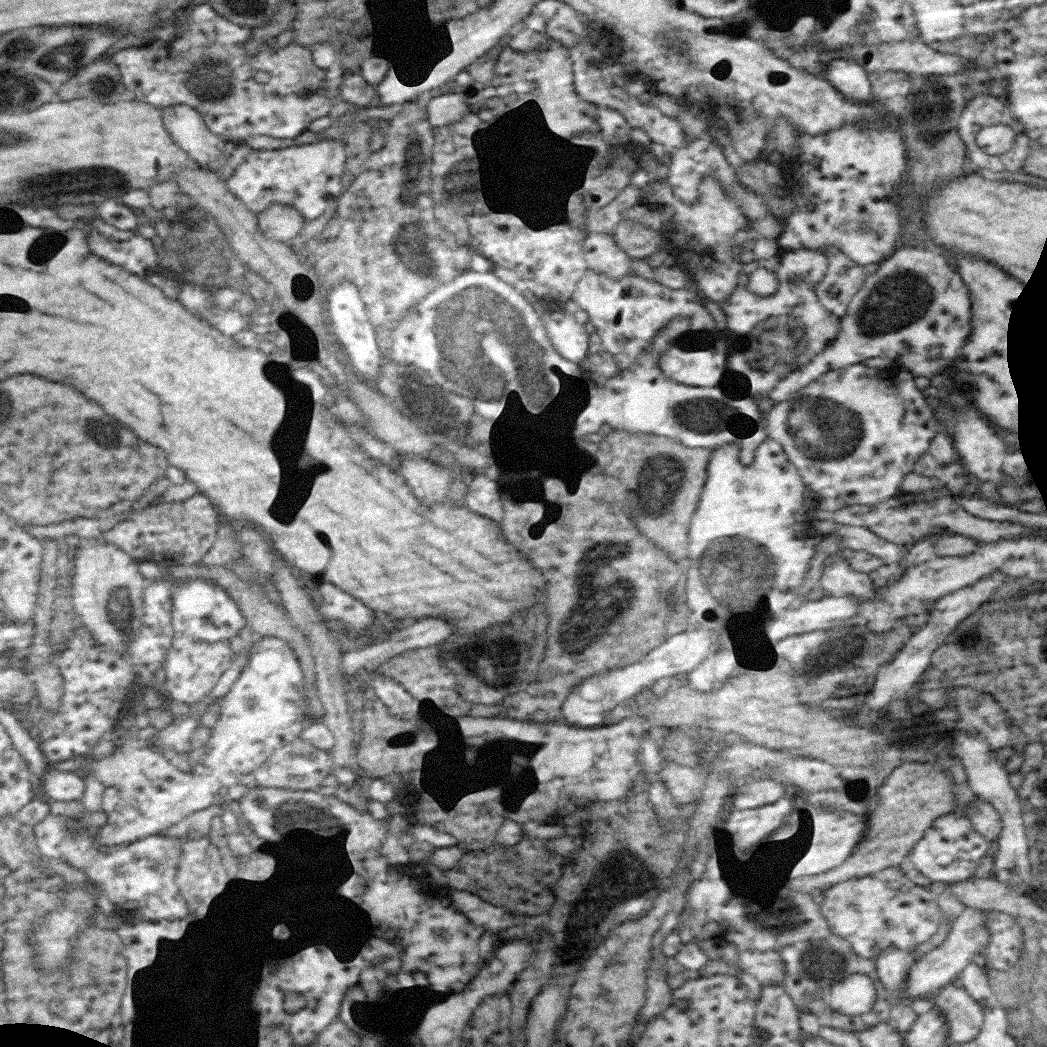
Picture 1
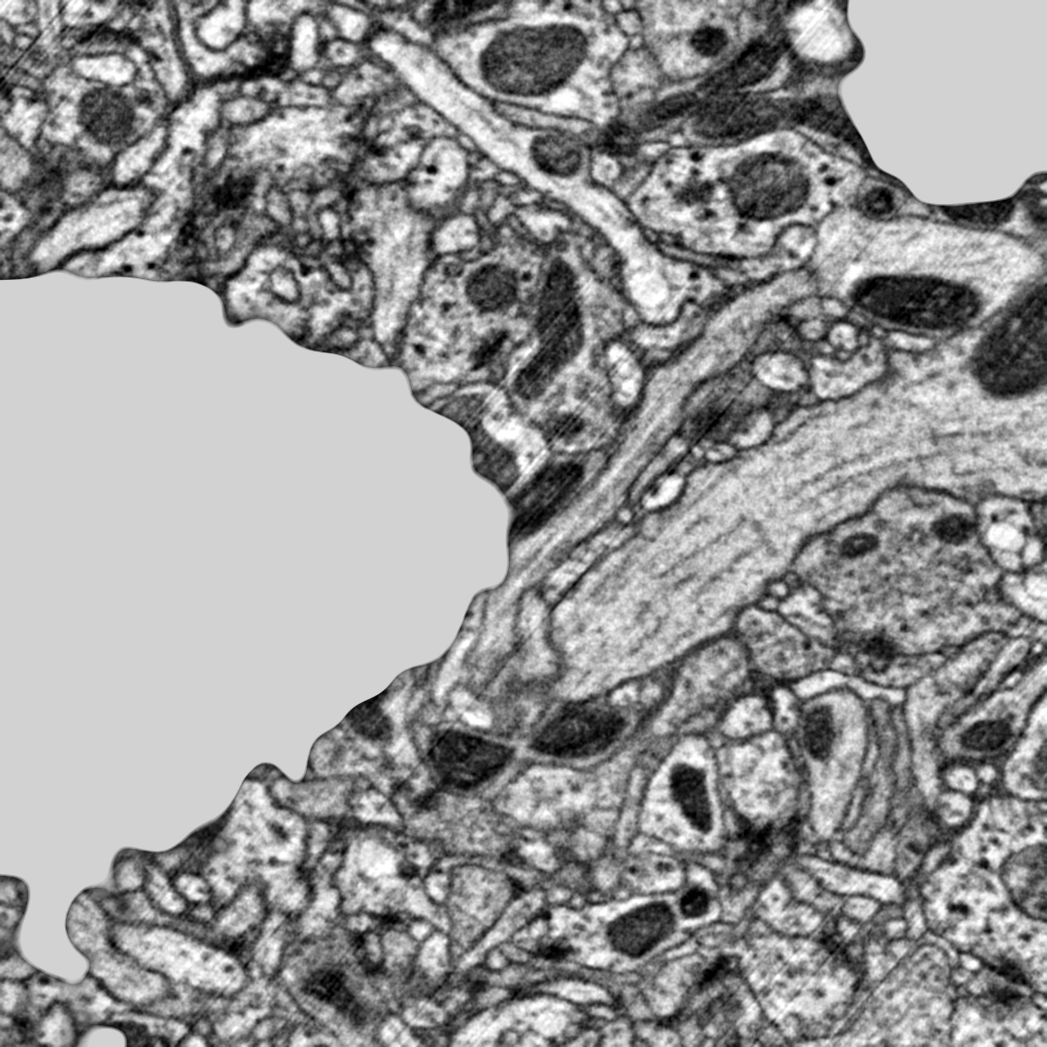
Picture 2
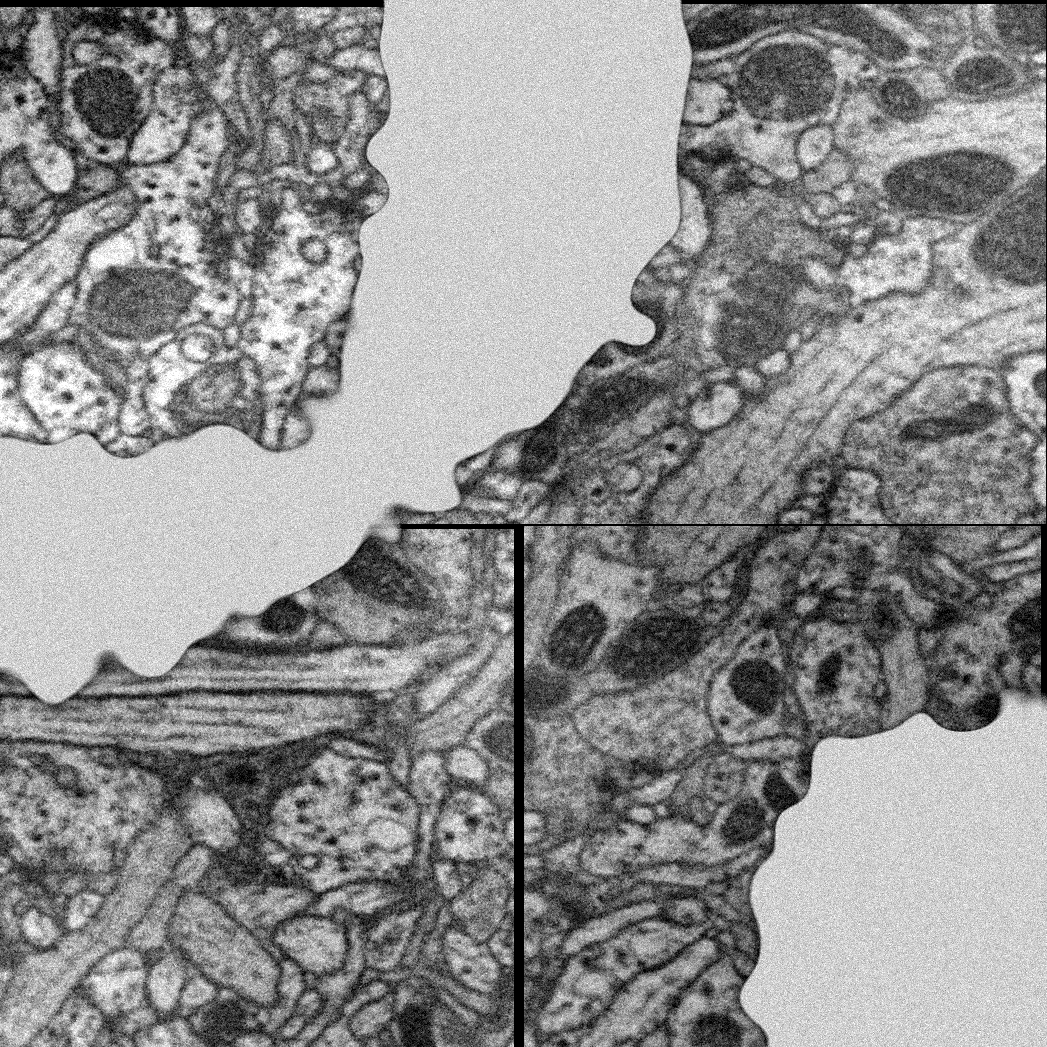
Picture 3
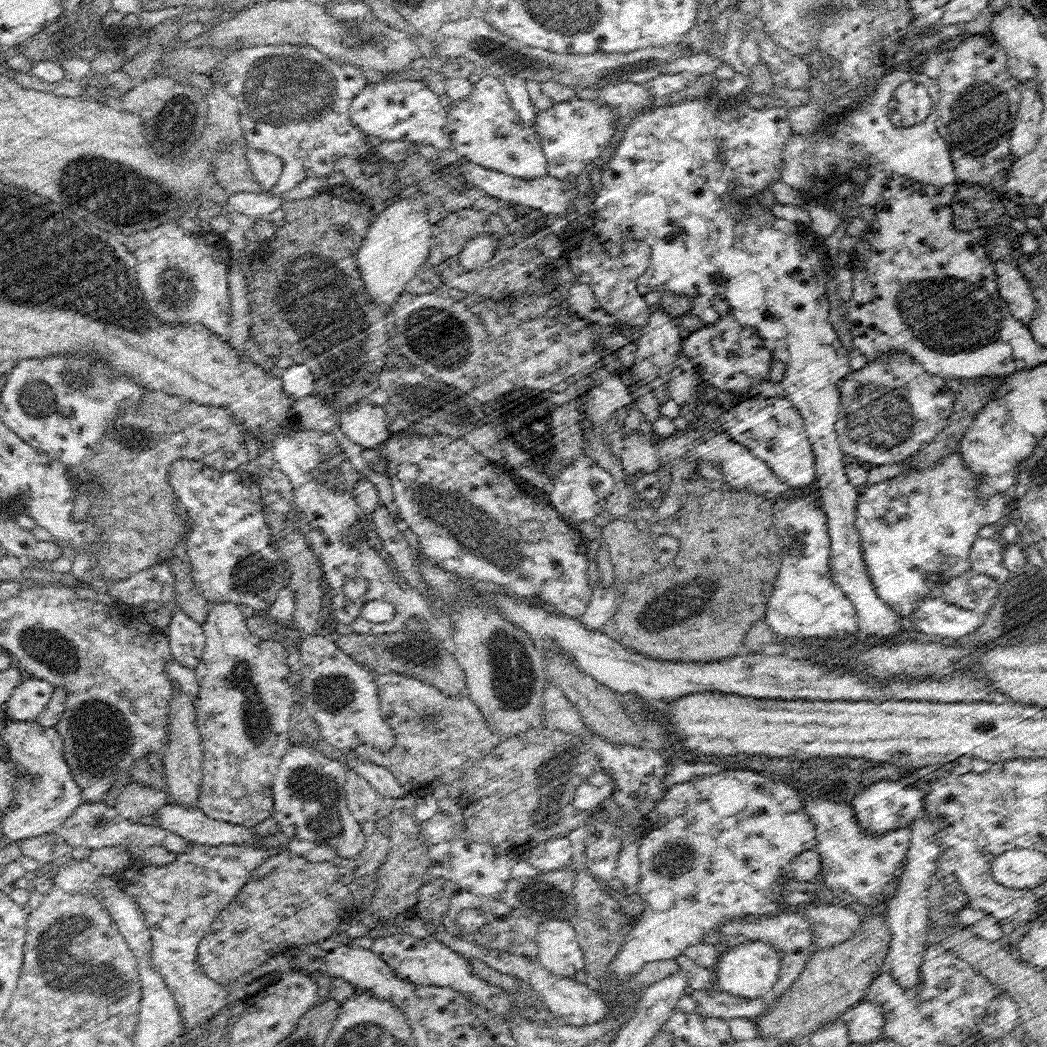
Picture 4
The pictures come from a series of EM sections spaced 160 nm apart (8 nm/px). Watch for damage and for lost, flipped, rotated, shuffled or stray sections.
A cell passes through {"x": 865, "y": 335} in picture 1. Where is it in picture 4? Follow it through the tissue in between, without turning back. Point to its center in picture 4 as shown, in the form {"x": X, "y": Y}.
{"x": 1009, "y": 427}

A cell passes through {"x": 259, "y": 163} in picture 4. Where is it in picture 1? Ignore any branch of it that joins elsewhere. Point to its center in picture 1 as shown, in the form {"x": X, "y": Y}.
{"x": 181, "y": 122}

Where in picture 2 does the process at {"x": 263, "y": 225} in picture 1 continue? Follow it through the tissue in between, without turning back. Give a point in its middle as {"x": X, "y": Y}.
{"x": 690, "y": 324}

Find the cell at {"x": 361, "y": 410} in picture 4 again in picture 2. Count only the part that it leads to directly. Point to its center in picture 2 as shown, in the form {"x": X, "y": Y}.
{"x": 667, "y": 489}

